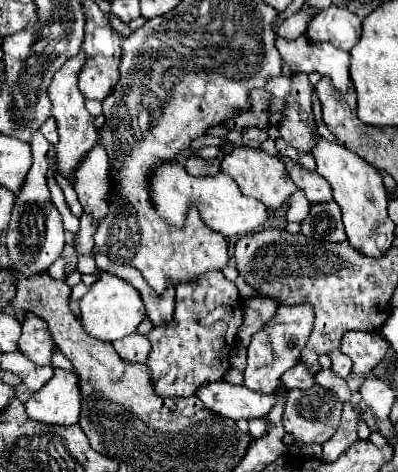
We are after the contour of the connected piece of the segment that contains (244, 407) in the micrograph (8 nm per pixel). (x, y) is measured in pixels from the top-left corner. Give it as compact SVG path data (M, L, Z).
M224 380L208 382L198 388L196 398L212 412L220 416L228 416L232 420L252 420L266 416L272 406L278 402L276 396L264 396L260 392L252 392L244 386L234 386Z

